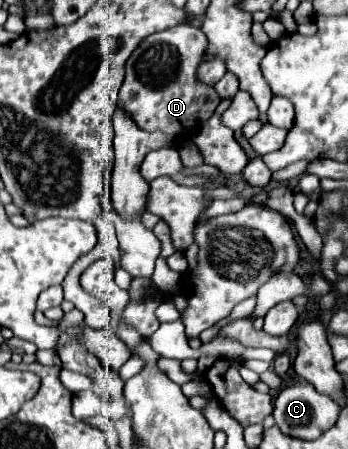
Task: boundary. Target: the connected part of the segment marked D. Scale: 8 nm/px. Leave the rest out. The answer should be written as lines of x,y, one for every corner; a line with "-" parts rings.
182,24
148,36
126,62
126,78
118,94
120,110
128,110
136,126
146,132
166,132
186,140
192,138
182,134
196,132
196,128
208,122
222,100
214,86
198,80
198,66
204,60
206,48
208,40
194,24

